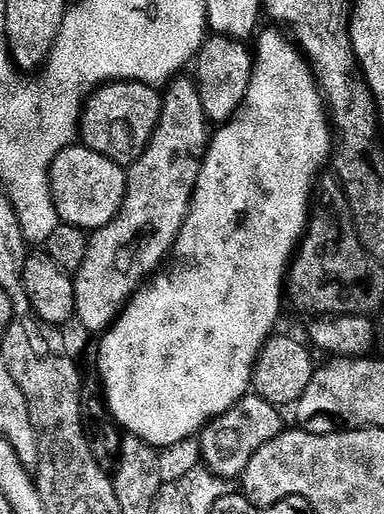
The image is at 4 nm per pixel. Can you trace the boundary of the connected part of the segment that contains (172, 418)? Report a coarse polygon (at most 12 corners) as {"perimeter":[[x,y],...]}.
{"perimeter":[[257,33],[172,259],[100,336],[159,450],[251,391],[332,130]]}

